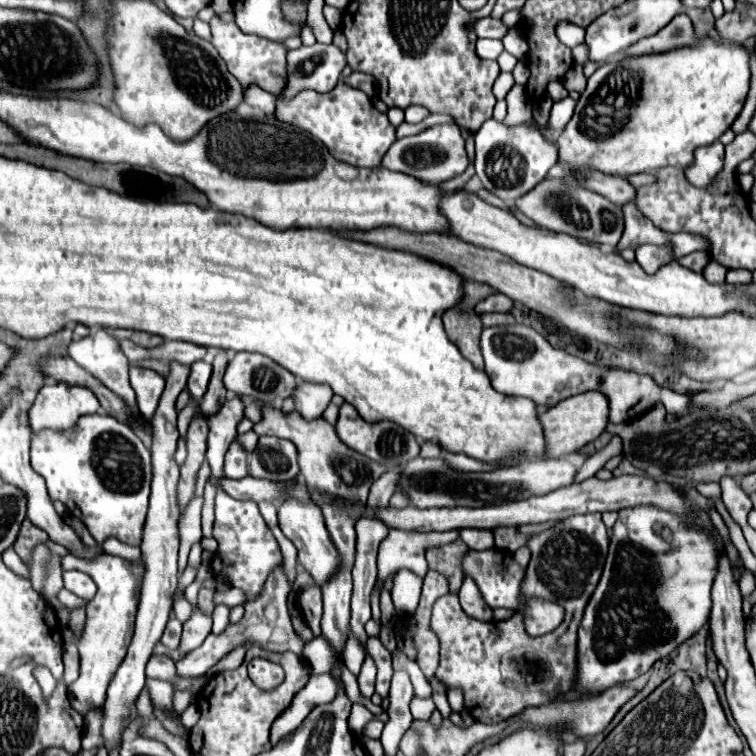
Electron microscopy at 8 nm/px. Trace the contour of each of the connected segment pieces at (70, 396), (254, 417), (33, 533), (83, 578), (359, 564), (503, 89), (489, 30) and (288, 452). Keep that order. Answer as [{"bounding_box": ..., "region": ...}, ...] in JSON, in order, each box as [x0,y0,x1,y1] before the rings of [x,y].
[{"bounding_box":[30,383,100,431],"region":[[[48,383],[40,389],[32,409],[30,427],[40,431],[44,427],[64,431],[70,429],[80,415],[96,413],[100,403],[94,391],[86,387],[68,387],[68,383]]]},{"bounding_box":[244,400,262,423],"region":[[[252,400],[246,403],[244,414],[253,423],[257,423],[262,419],[262,404],[257,400]]]},{"bounding_box":[14,519,48,561],"region":[[[26,519],[26,521],[22,523],[22,529],[20,529],[20,535],[18,535],[18,539],[16,539],[14,549],[18,551],[20,559],[26,561],[26,559],[30,557],[34,545],[46,543],[46,539],[48,539],[48,535],[44,535],[44,531],[40,531],[40,527],[36,527],[30,519]]]},{"bounding_box":[64,571,96,603],"region":[[[66,571],[64,573],[64,587],[74,593],[76,597],[84,599],[86,603],[96,595],[96,585],[90,575],[80,573],[80,571]]]},{"bounding_box":[352,519,388,653],"region":[[[378,519],[356,521],[356,559],[352,565],[354,593],[352,593],[352,635],[360,641],[366,653],[366,631],[364,625],[370,619],[370,593],[376,583],[376,555],[380,543],[388,537],[388,527]]]},{"bounding_box":[492,73,514,99],"region":[[[500,73],[492,88],[496,99],[505,99],[506,93],[510,91],[510,87],[512,87],[512,85],[514,85],[514,77],[512,77],[512,73]]]},{"bounding_box":[474,19,510,39],"region":[[[480,19],[476,25],[474,25],[474,31],[478,37],[492,37],[492,39],[502,39],[510,27],[502,21],[502,19]]]},{"bounding_box":[248,435,298,481],"region":[[[262,435],[256,451],[248,455],[250,473],[272,481],[290,481],[298,477],[296,447],[288,439]]]}]

